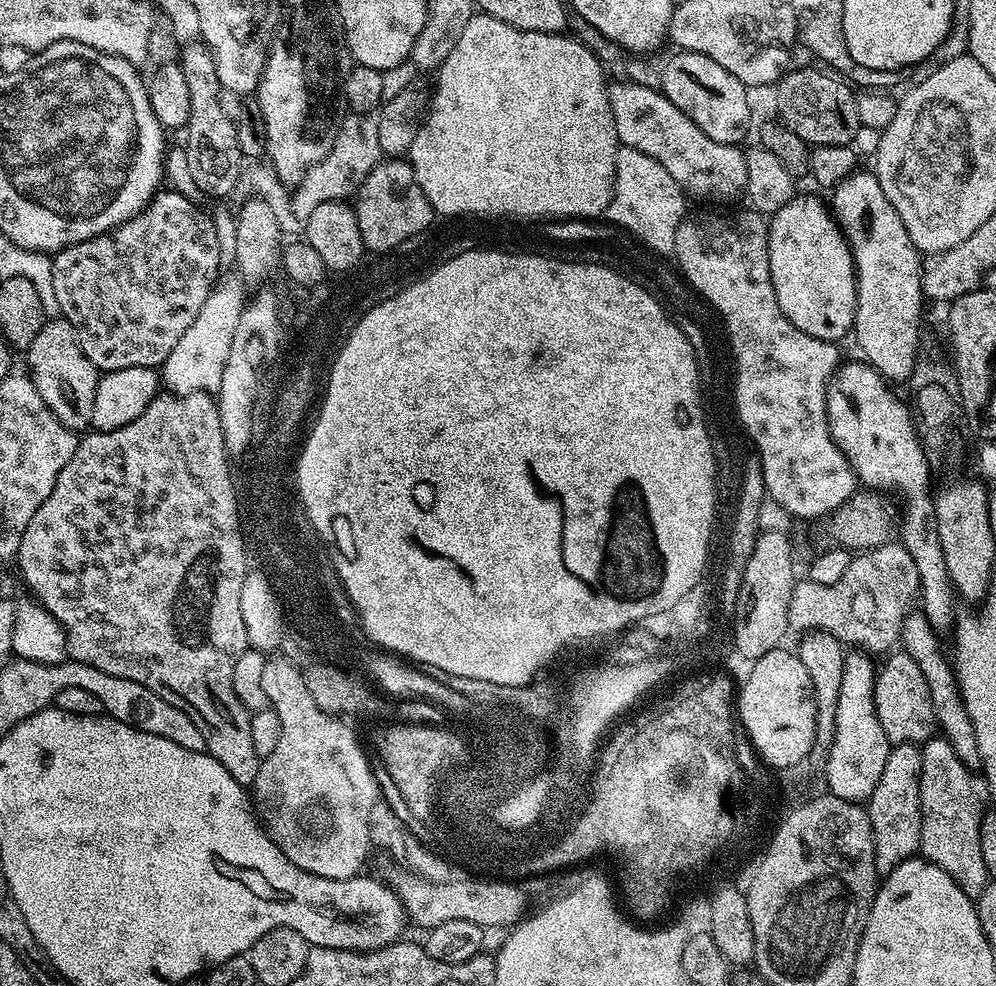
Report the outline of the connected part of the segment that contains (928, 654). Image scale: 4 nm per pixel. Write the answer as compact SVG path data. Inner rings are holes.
M912 610L904 617L899 643L902 645L902 651L910 654L910 658L914 658L914 662L918 662L918 670L922 670L922 678L926 678L926 686L930 690L928 701L932 703L939 731L942 733L943 739L948 740L954 746L962 763L967 768L975 769L980 763L980 751L974 734L974 722L966 710L964 699L960 693L960 683L949 659L947 662L944 658L939 640L941 639L937 633L933 632L923 611Z

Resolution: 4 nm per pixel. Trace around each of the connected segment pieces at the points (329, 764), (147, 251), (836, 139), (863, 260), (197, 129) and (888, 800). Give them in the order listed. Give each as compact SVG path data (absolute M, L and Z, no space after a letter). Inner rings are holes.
M280 654L269 655L262 666L262 686L266 689L268 707L275 710L282 721L282 734L274 754L261 759L258 778L250 785L254 811L268 831L268 837L280 847L286 858L290 858L290 862L294 862L294 866L331 880L355 876L363 869L360 867L372 844L376 799L380 796L376 776L367 758L360 753L355 738L339 724L340 720L335 715L327 716L322 704L314 702L313 692L308 689L297 666L295 668L290 661L283 660Z
M175 190L164 191L157 191L156 195L144 205L142 211L136 216L130 217L125 224L119 224L118 227L102 233L101 236L95 236L89 240L72 244L69 248L62 248L51 257L54 298L58 298L60 316L68 320L70 326L74 326L84 356L101 373L133 368L134 366L159 369L163 365L165 358L170 354L170 350L174 350L174 346L178 346L178 338L182 338L182 334L186 334L186 330L190 330L194 318L198 318L198 310L202 310L206 298L212 292L212 289L216 287L217 279L221 275L220 236L216 233L215 222L206 213L200 212L199 206L195 204L197 203L195 199L183 196Z
M796 66L785 71L774 88L776 108L780 111L778 119L810 146L852 144L861 127L858 122L857 93L839 75L819 70L824 71L816 66Z
M857 170L837 184L831 193L830 211L840 226L848 247L852 250L852 261L856 264L856 322L854 337L860 343L863 359L871 364L885 380L895 382L907 381L912 368L918 361L916 347L920 344L920 265L922 256L914 246L910 234L906 234L906 226L902 226L902 218L898 218L898 210L890 206L886 194L882 194L882 186L871 171Z
M193 42L179 49L178 63L186 74L186 86L190 90L190 118L186 135L188 144L183 145L191 177L200 194L205 196L228 196L240 180L241 137L236 136L236 124L222 114L218 74L214 66L212 50L203 42Z
M897 744L889 747L886 766L882 766L882 778L878 778L878 786L874 786L874 794L866 802L874 838L877 873L890 873L919 853L922 838L921 774L922 754L917 745Z

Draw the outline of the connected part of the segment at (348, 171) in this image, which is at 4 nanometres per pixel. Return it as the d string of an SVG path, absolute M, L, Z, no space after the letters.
M348 114L344 121L341 119L338 124L336 141L333 142L328 156L322 158L322 162L314 165L304 175L302 182L291 189L292 201L288 201L284 197L286 188L279 180L269 178L269 180L261 182L259 191L276 211L281 233L303 233L304 223L308 221L310 214L314 214L317 206L322 206L322 202L344 200L359 189L360 185L364 183L364 179L370 174L370 170L382 160L378 130L377 117L372 114Z

